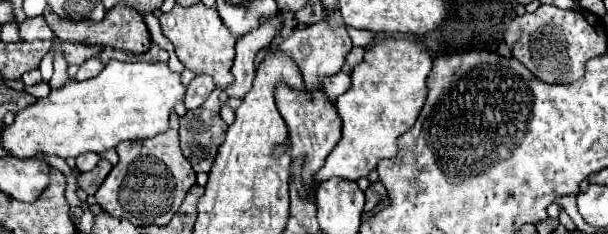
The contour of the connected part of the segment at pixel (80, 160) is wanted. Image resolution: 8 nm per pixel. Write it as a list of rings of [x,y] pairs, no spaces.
[[[87,152],[87,154],[81,154],[81,156],[77,156],[75,160],[77,160],[77,168],[81,170],[81,172],[87,172],[87,170],[91,170],[93,166],[97,166],[97,162],[99,162],[99,154],[91,154],[91,152]]]

